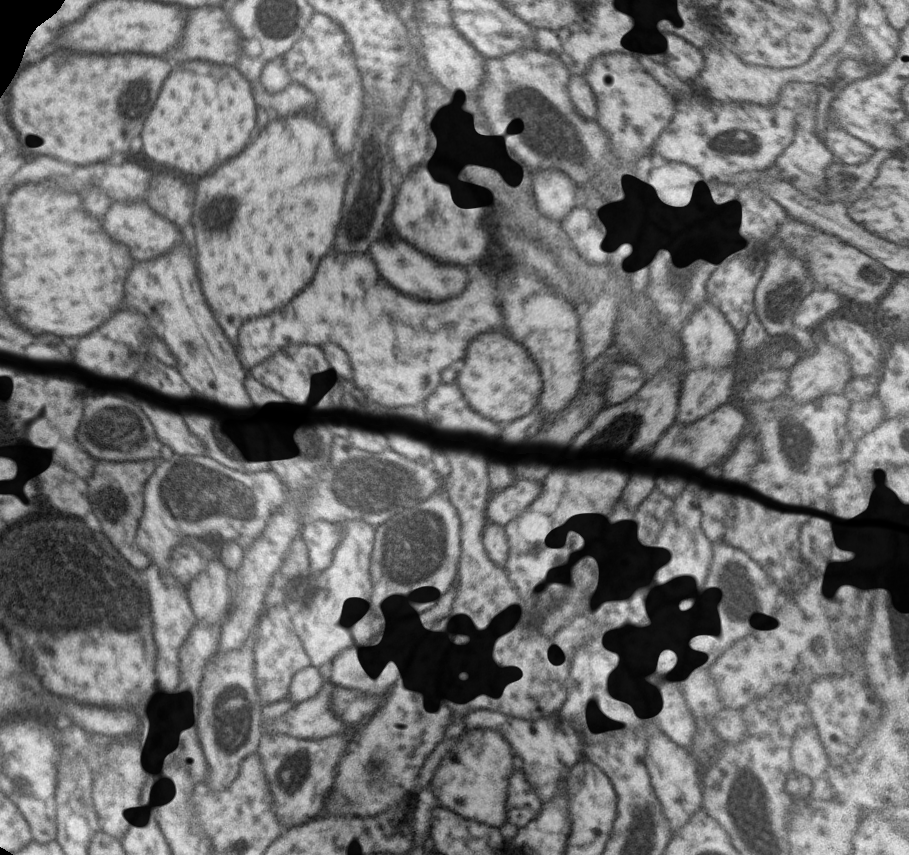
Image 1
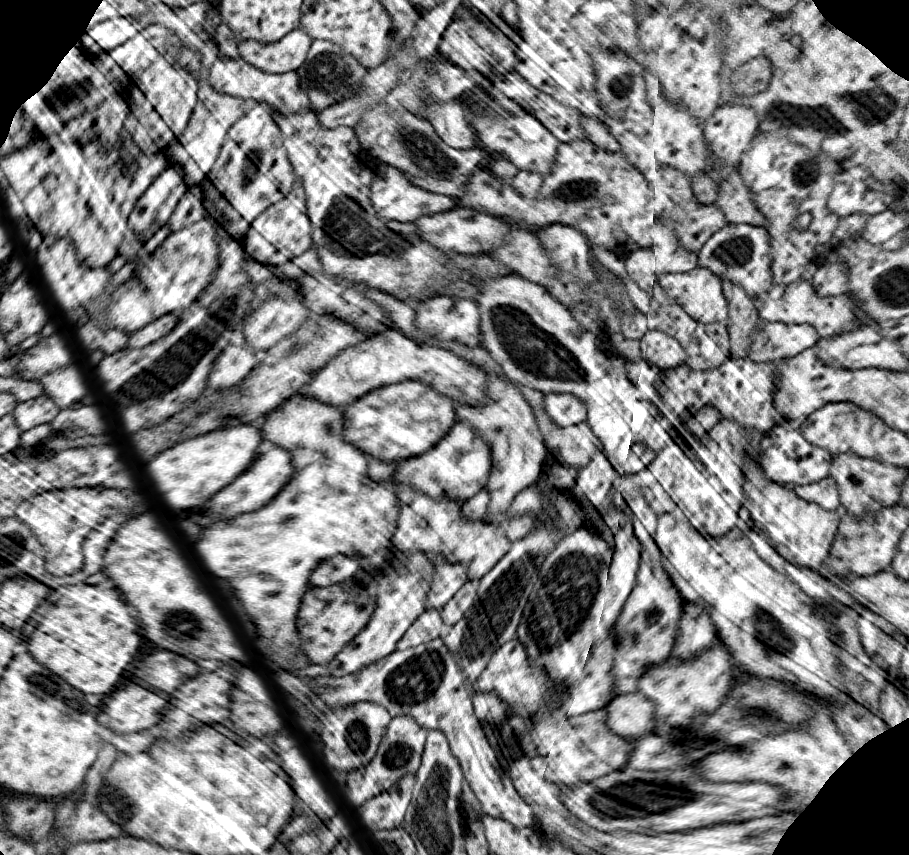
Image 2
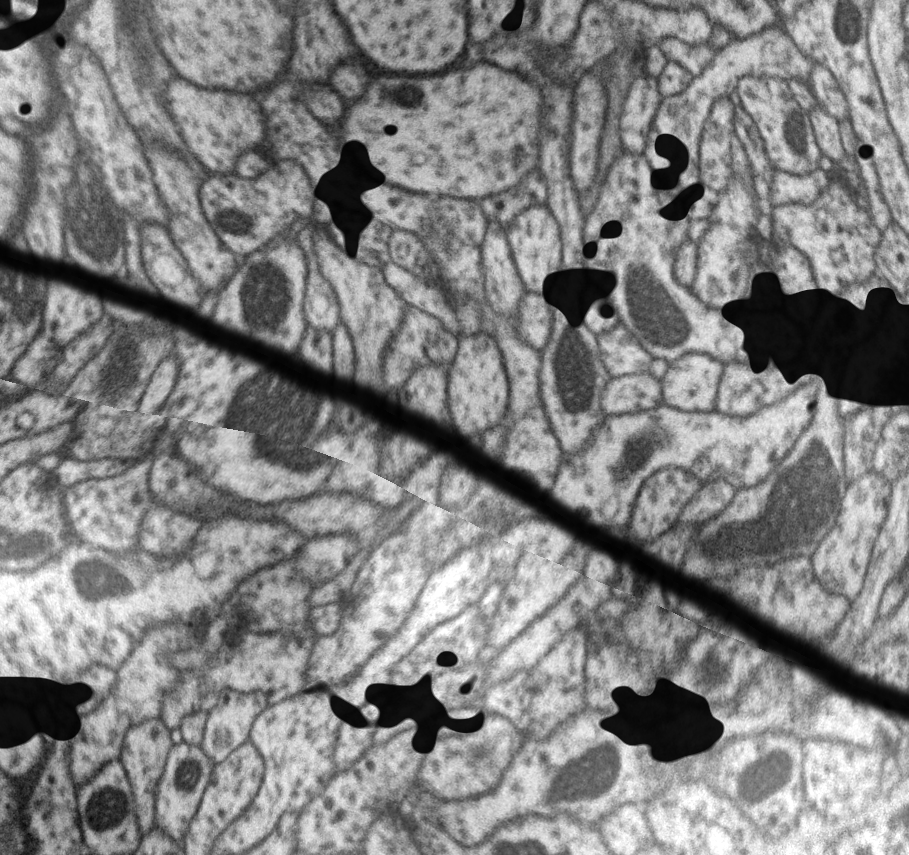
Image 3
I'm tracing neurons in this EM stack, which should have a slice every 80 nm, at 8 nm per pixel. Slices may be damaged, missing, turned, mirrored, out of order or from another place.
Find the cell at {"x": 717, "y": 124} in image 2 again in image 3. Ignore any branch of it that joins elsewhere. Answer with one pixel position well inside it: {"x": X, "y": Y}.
{"x": 626, "y": 832}

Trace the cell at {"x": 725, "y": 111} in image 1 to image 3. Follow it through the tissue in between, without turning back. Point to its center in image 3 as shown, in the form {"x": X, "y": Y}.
{"x": 744, "y": 390}

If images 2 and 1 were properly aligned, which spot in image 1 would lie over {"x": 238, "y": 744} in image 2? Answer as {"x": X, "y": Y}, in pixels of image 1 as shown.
{"x": 126, "y": 276}

